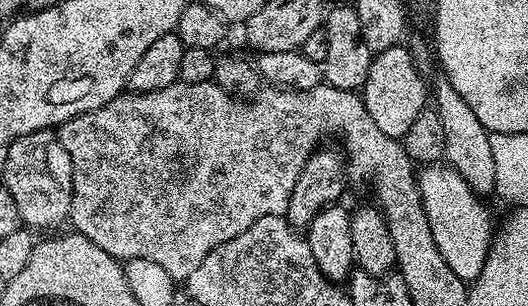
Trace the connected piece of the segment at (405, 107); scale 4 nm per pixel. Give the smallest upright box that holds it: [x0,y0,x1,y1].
[362,46,426,140]

